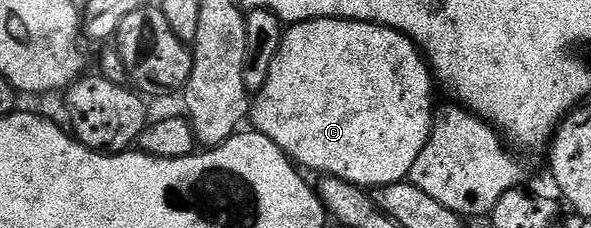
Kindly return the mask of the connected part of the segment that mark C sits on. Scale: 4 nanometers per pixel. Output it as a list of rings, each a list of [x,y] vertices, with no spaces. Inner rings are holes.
[[[310,19],[304,23],[288,26],[284,30],[281,49],[277,49],[273,65],[269,65],[269,81],[253,99],[253,119],[255,115],[253,127],[265,137],[269,137],[269,141],[273,141],[273,145],[281,148],[287,158],[300,168],[308,167],[311,171],[320,171],[318,173],[320,176],[344,179],[364,189],[378,189],[385,185],[404,182],[414,161],[425,148],[432,131],[433,112],[436,110],[434,86],[436,87],[433,82],[433,72],[423,52],[416,47],[412,39],[408,39],[400,31],[395,31],[392,27],[380,27],[378,23],[362,23],[356,19]]]

